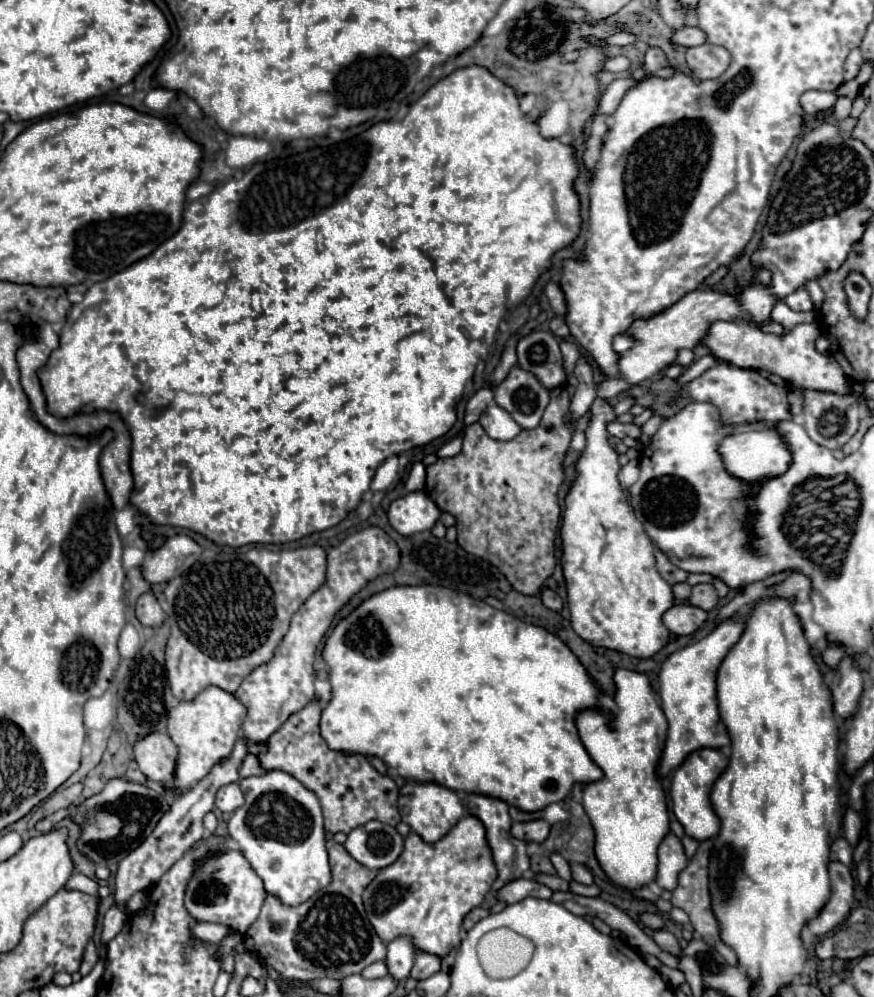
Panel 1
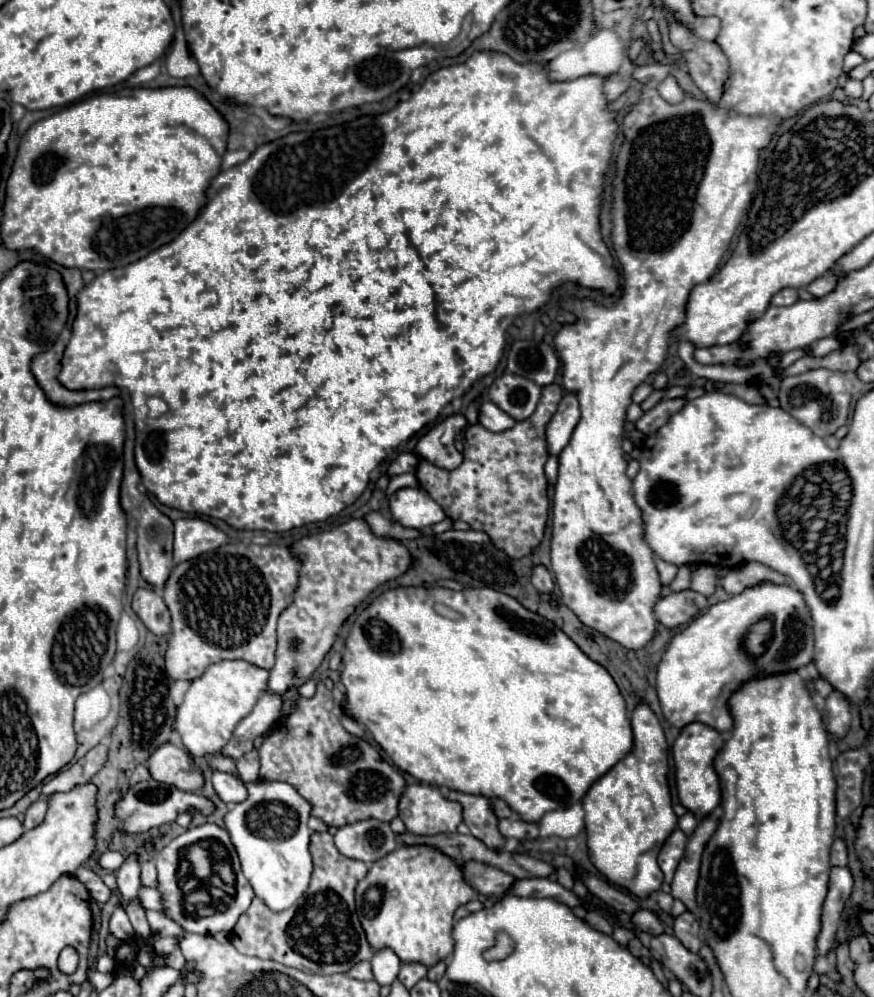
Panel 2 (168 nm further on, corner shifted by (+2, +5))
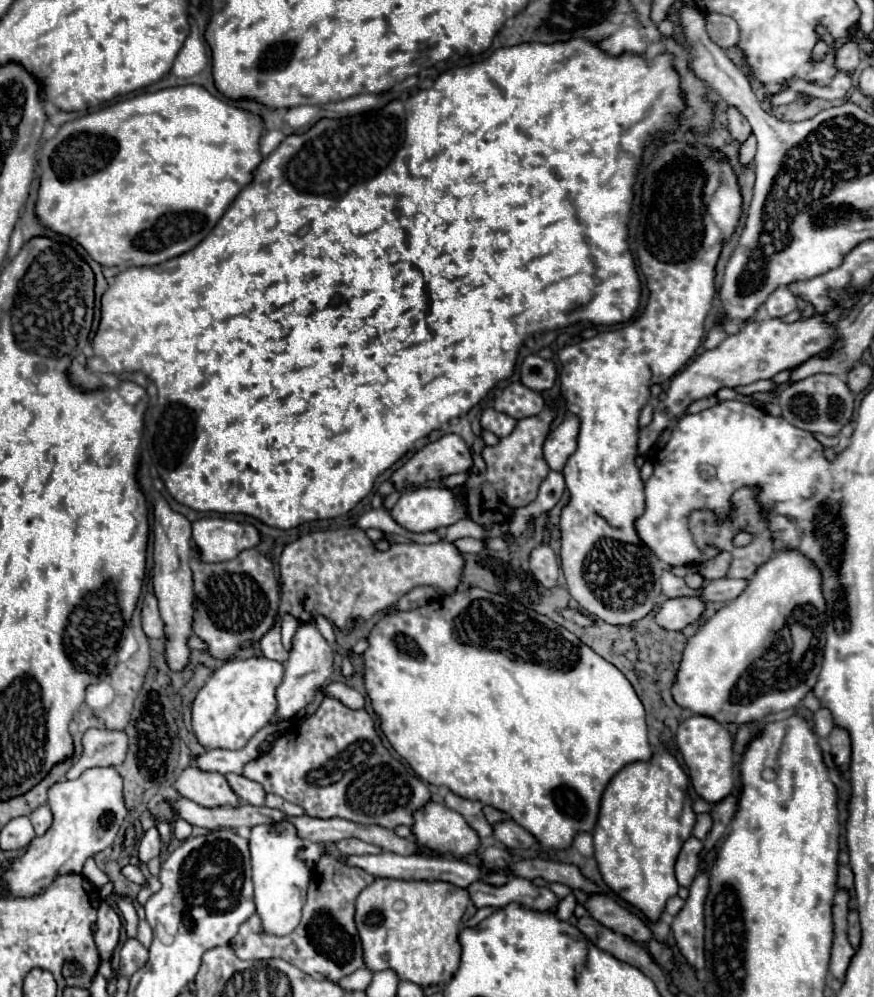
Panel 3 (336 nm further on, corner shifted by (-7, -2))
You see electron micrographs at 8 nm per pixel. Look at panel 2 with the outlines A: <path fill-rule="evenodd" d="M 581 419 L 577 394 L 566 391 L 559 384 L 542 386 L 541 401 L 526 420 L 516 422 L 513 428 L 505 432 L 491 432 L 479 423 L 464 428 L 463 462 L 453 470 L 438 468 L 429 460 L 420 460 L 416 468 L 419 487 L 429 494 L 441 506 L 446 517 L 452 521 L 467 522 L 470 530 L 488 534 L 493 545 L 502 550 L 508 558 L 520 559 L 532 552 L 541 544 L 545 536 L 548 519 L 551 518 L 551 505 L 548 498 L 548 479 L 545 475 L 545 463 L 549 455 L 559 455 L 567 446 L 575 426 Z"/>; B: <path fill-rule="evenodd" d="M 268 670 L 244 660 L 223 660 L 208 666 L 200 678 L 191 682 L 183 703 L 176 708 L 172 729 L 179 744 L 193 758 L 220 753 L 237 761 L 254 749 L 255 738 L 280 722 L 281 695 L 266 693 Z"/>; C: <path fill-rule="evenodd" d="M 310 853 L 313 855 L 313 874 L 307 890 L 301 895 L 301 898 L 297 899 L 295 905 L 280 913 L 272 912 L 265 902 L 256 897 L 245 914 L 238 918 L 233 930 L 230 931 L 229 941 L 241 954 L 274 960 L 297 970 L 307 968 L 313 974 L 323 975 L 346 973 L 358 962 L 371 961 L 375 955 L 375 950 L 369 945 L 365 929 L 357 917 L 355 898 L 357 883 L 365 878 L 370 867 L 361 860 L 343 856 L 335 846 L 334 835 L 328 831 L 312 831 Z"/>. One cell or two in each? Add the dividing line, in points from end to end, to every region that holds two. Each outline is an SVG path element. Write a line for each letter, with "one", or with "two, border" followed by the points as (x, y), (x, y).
A: two, border (565, 390), (558, 406), (546, 424), (546, 446), (550, 454)
B: two, border (266, 693), (234, 727), (220, 752)
C: one

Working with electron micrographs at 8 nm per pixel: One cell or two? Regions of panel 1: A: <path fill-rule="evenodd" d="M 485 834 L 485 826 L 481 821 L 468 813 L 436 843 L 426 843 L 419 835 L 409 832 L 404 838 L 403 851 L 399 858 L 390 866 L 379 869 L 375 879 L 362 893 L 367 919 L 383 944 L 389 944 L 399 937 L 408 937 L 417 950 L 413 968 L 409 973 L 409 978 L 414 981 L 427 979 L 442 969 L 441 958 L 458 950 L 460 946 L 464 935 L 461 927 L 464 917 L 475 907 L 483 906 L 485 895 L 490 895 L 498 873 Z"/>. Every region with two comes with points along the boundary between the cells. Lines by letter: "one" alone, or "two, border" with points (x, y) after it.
A: two, border (417, 951), (436, 954), (440, 958)

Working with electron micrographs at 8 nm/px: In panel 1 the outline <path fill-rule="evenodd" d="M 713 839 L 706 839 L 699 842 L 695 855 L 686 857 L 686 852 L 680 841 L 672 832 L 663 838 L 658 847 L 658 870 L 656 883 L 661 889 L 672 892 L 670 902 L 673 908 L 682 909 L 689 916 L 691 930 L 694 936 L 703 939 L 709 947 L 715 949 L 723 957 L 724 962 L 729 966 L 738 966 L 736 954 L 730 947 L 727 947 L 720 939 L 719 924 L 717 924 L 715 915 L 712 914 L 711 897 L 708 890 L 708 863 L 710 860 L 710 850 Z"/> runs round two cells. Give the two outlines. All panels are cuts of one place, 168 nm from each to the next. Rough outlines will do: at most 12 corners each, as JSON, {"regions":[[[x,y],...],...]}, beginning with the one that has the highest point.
{"regions":[[[672,832],[658,847],[656,883],[673,892],[688,858]],[[713,839],[699,842],[679,872],[670,902],[727,965],[736,954],[721,941],[708,890]]]}

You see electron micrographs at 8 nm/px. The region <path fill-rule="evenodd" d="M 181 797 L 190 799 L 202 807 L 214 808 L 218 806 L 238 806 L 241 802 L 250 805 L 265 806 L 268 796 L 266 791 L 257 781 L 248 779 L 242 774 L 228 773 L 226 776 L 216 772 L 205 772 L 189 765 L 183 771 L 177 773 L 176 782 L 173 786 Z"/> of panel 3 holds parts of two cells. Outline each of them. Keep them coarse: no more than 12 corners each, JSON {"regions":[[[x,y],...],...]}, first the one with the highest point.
{"regions":[[[193,765],[173,787],[202,807],[238,806],[225,775]],[[237,773],[225,777],[241,802],[265,806],[257,781]]]}

